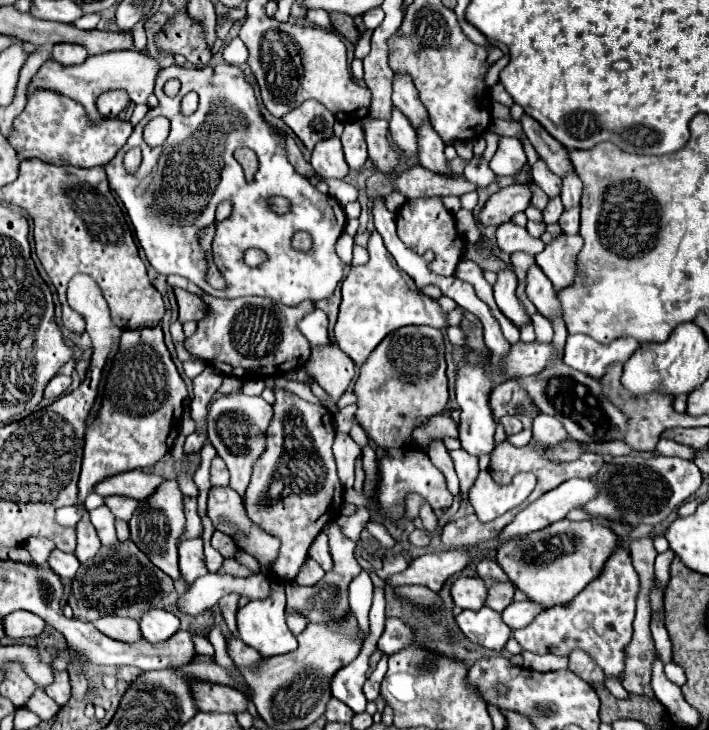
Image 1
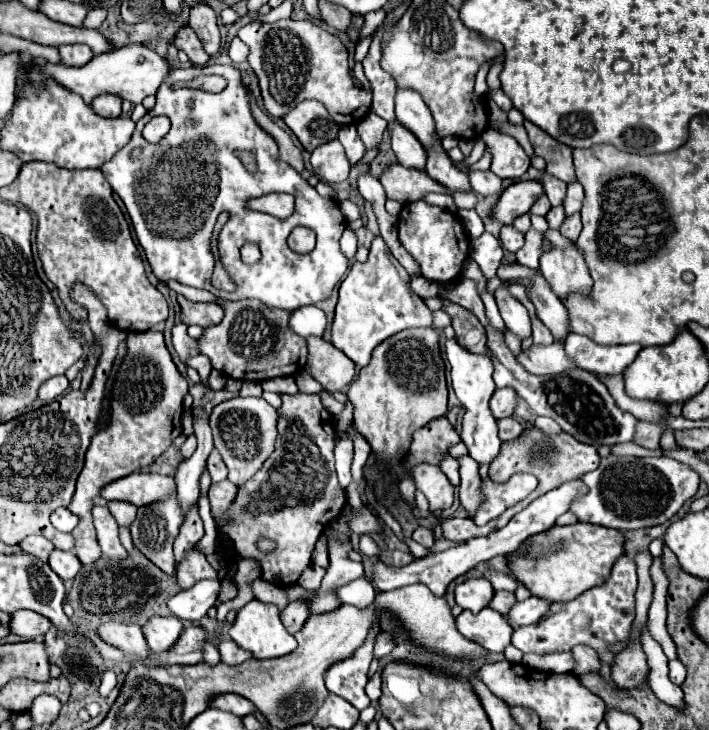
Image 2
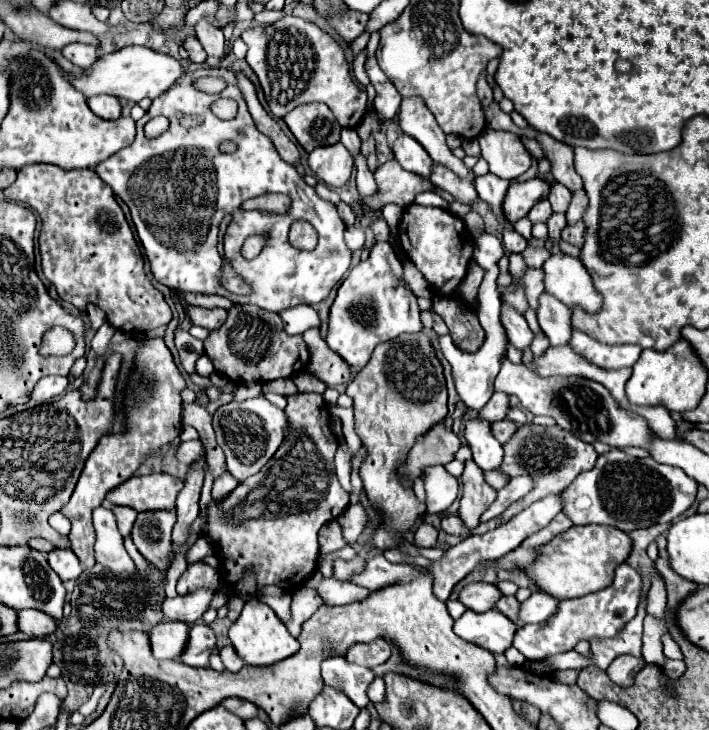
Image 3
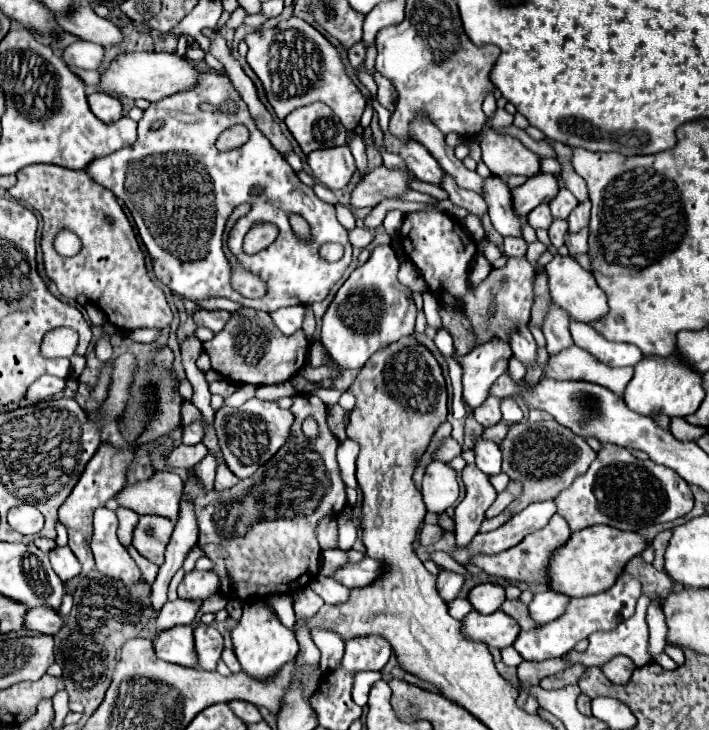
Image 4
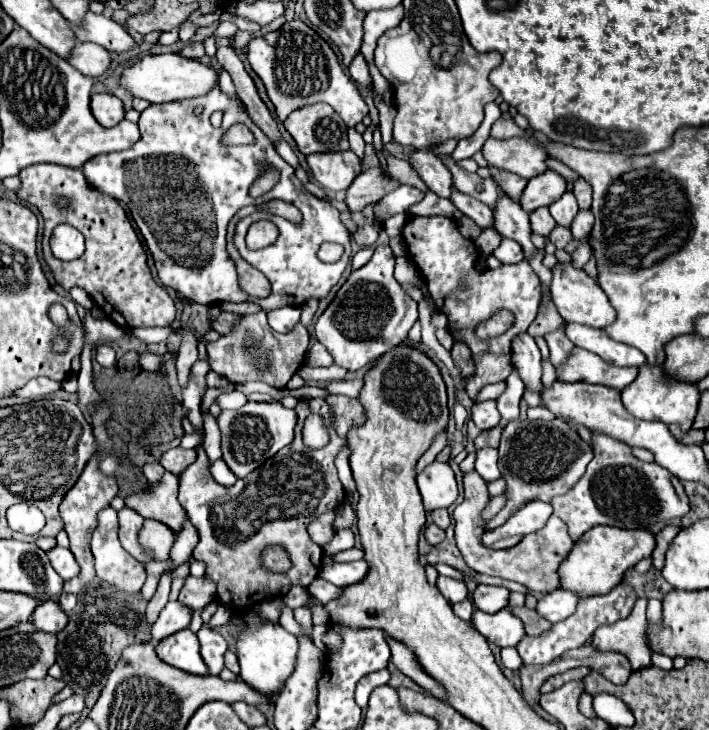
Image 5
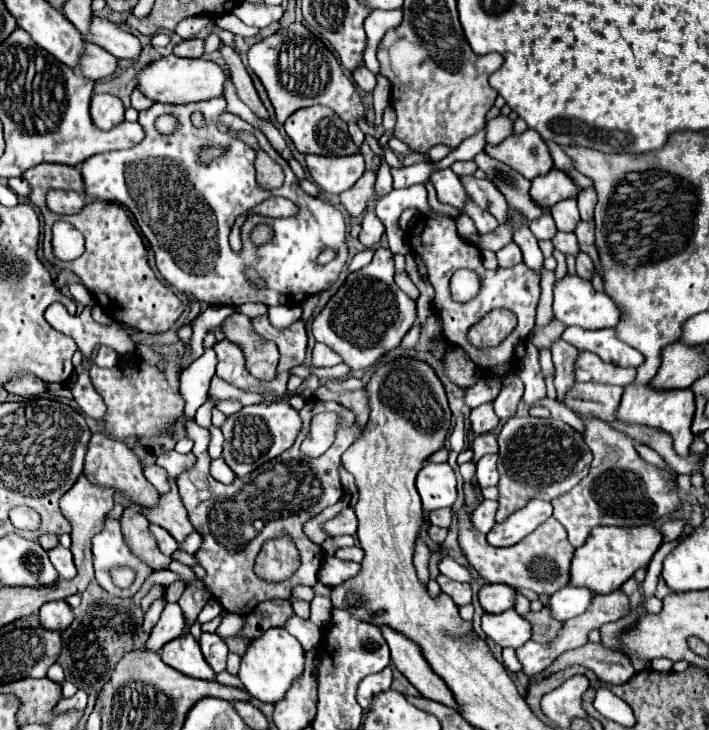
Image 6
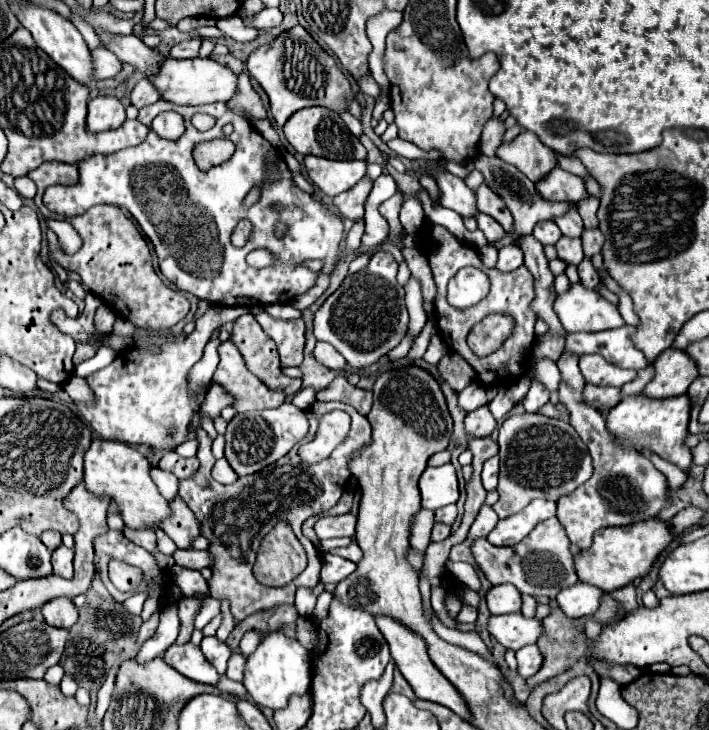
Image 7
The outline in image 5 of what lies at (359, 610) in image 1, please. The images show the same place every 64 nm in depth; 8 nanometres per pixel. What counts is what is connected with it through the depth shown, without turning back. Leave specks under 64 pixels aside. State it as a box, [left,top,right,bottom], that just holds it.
[308,578,340,604]

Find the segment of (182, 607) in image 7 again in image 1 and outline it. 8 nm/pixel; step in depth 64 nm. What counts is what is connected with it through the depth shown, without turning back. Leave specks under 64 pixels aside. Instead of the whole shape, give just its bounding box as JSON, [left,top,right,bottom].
[178,538,208,584]

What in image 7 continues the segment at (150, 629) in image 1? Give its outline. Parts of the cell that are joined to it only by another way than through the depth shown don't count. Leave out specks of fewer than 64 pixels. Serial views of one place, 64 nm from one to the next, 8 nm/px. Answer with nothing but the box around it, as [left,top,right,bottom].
[164,644,220,686]

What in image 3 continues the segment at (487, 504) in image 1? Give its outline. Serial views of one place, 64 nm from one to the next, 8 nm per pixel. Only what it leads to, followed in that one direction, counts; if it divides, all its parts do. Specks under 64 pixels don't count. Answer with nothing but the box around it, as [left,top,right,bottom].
[480,476,532,523]

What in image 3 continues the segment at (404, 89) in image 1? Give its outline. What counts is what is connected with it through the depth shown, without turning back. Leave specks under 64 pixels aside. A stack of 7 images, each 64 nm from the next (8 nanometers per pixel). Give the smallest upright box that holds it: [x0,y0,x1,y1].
[398,98,476,182]

